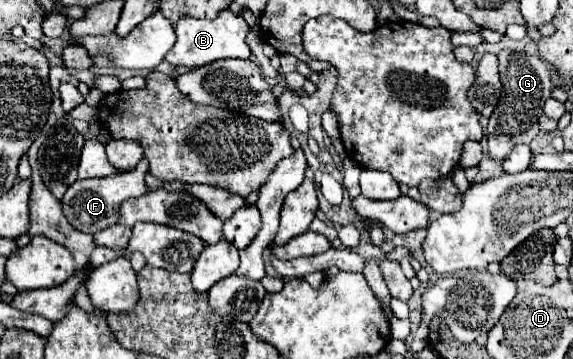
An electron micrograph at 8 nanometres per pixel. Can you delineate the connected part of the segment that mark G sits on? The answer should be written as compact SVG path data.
M502 50L498 54L500 60L500 80L502 94L496 110L492 112L486 128L488 154L492 160L502 162L514 144L530 144L530 140L538 134L538 116L542 114L544 102L550 98L550 90L554 88L548 64L538 56L528 56L524 52Z

